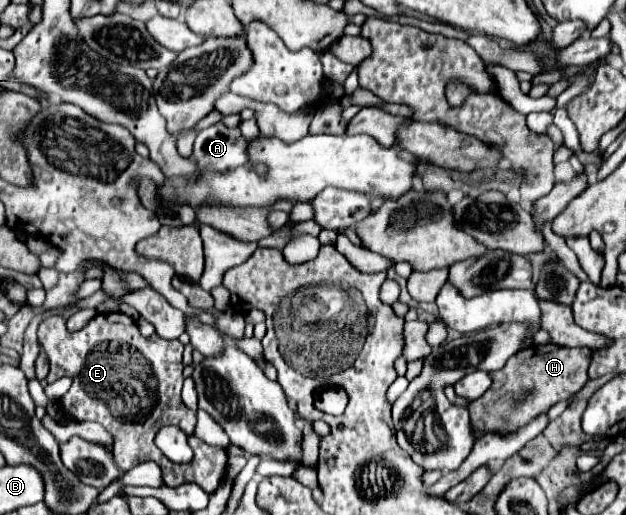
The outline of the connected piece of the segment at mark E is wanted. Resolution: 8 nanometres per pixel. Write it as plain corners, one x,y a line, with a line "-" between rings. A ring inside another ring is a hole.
97,313
81,331
69,333
63,317
49,317
39,325
39,343
49,355
47,381
71,377
71,389
59,399
59,407
67,419
97,421
113,437
113,453
117,465
129,471
141,461
155,461
163,471
169,487
197,483
203,491
213,493
221,481
227,453
213,449
193,435
195,411
181,401
183,387
183,343
167,341
157,333
143,337
137,323
125,313
-
165,425
177,425
187,433
193,449
189,463
169,461
153,443
157,431

